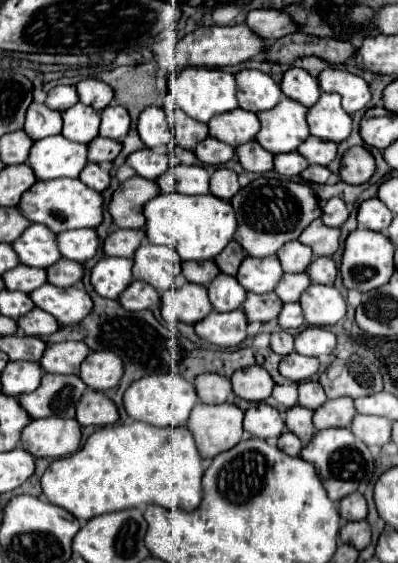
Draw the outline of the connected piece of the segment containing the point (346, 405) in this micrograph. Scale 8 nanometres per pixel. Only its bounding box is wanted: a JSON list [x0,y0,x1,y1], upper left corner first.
[313,397,355,429]

